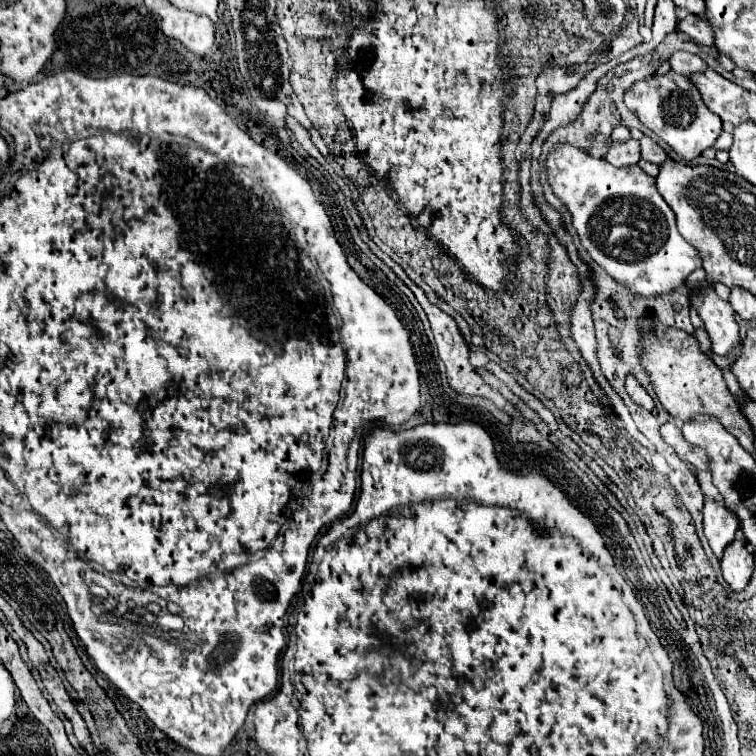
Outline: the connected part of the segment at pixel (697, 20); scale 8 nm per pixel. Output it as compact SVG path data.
M687 15L685 19L679 21L679 31L683 31L685 35L689 35L697 45L705 45L705 47L713 47L713 33L711 27L707 25L705 17L699 15Z

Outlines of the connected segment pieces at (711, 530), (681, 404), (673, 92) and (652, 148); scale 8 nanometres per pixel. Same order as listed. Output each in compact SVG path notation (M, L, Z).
M707 499L703 507L703 527L713 553L721 559L723 549L735 539L735 531L739 527L737 517L729 509L717 505L713 499Z
M655 325L655 333L651 333L649 339L651 341L645 343L647 349L643 351L643 365L663 407L681 421L691 421L693 415L715 417L727 431L731 431L739 439L745 451L755 455L751 425L747 417L743 417L737 399L729 393L727 383L723 379L723 371L699 351L697 339L685 331L667 329L661 325Z
M673 71L667 75L653 75L649 79L637 81L625 93L623 101L627 109L633 111L645 127L655 131L669 147L673 147L677 155L687 161L713 147L721 133L721 119L707 109L697 87L687 77L677 75Z
M651 137L641 139L641 157L649 163L655 163L655 165L663 165L669 159L665 149L661 149Z

